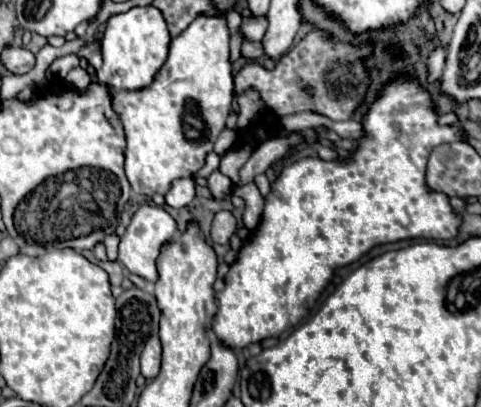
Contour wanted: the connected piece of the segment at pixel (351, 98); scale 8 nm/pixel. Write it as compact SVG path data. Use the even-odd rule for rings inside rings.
M313 29L301 39L299 45L295 45L287 55L283 55L271 71L257 65L255 61L247 61L247 65L235 77L235 91L243 93L245 89L255 87L261 93L265 107L273 115L291 115L309 109L327 115L333 121L347 121L361 103L369 85L367 71L361 63L361 59L369 53L371 47L355 49L351 45L331 43L327 41L327 35L323 31ZM307 85L313 87L313 95L305 91Z

